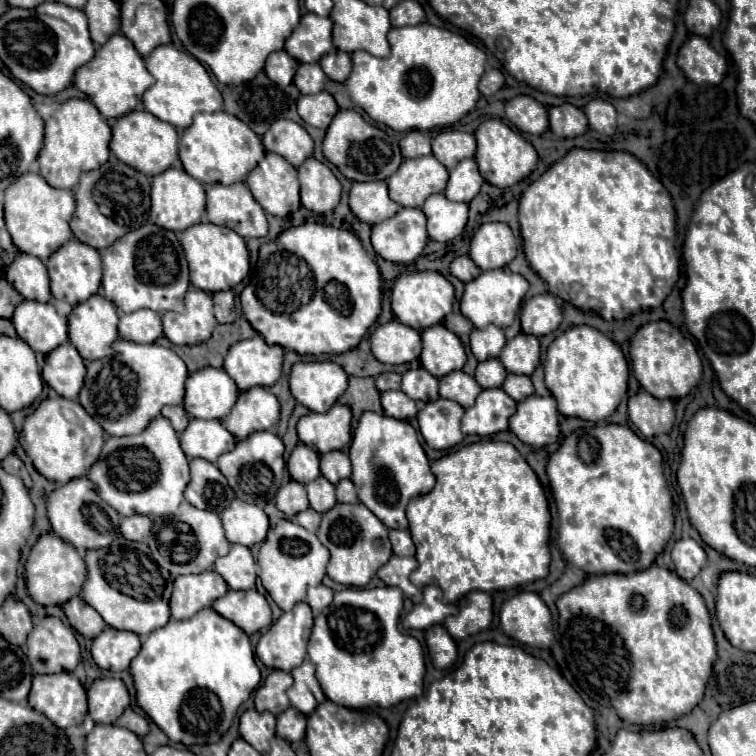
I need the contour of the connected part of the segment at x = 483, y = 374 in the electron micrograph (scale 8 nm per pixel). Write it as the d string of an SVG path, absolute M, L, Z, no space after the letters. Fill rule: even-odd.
M496 358L484 360L478 364L474 378L482 388L496 388L496 386L502 386L506 378L506 368Z

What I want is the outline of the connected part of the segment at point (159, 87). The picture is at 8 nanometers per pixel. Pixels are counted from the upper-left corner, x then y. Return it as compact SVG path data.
M164 44L146 56L146 68L154 76L154 84L144 92L142 102L158 120L172 124L174 128L188 128L194 114L222 110L222 94L212 82L210 72L194 56L176 50L172 44Z

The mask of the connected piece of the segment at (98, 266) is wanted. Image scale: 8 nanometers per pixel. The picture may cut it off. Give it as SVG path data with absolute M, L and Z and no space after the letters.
M72 238L48 258L48 272L50 272L52 296L58 300L66 300L74 306L78 302L88 300L88 296L98 292L100 280L102 280L102 260L96 248L88 244L80 244L80 240Z

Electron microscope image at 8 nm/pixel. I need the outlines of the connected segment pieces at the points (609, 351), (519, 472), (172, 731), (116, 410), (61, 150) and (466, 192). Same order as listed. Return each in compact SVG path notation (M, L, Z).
M586 324L568 328L548 346L544 372L546 388L556 398L560 412L582 420L596 422L608 418L628 390L628 362L620 346L600 330Z
M480 440L468 444L458 452L436 460L432 472L436 476L432 492L416 496L406 508L410 534L416 544L416 560L420 564L410 576L412 584L420 588L438 584L448 602L458 602L472 590L496 592L546 578L550 566L548 538L552 520L548 500L538 476L510 442Z
M204 608L190 620L170 620L166 626L150 632L142 642L140 654L132 660L130 672L142 710L168 734L170 740L186 746L218 742L230 728L240 704L246 702L260 684L260 670L246 632L220 616L214 608Z
M118 338L112 348L114 356L106 366L104 360L94 360L86 366L88 374L80 390L80 404L108 436L140 434L156 416L160 416L162 406L184 402L188 370L174 350L158 344L136 344Z
M70 98L46 120L44 146L38 156L40 174L54 188L70 190L78 184L82 172L98 168L108 160L110 140L112 140L112 130L106 118L98 112L98 108L90 100Z
M464 158L450 172L450 180L444 194L448 200L454 200L454 202L470 202L480 192L482 184L484 184L484 178L480 176L476 160Z

